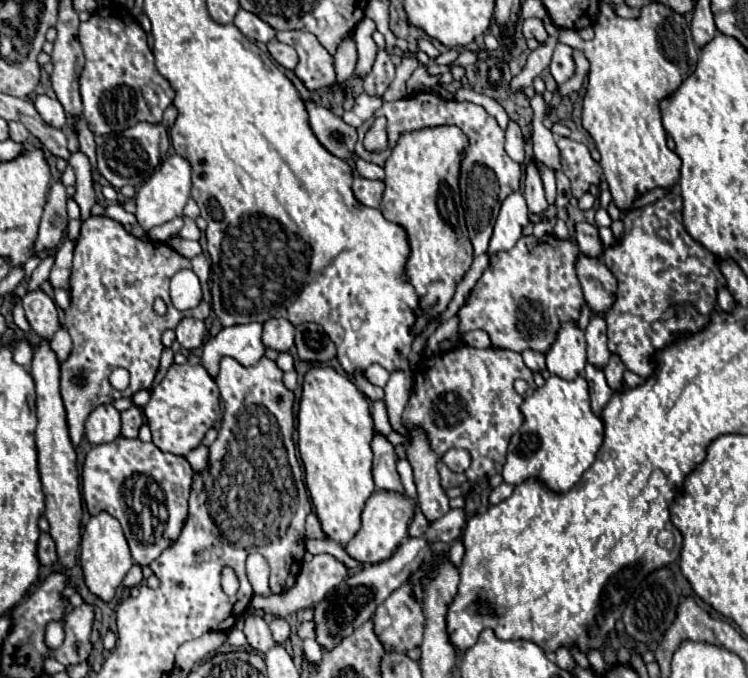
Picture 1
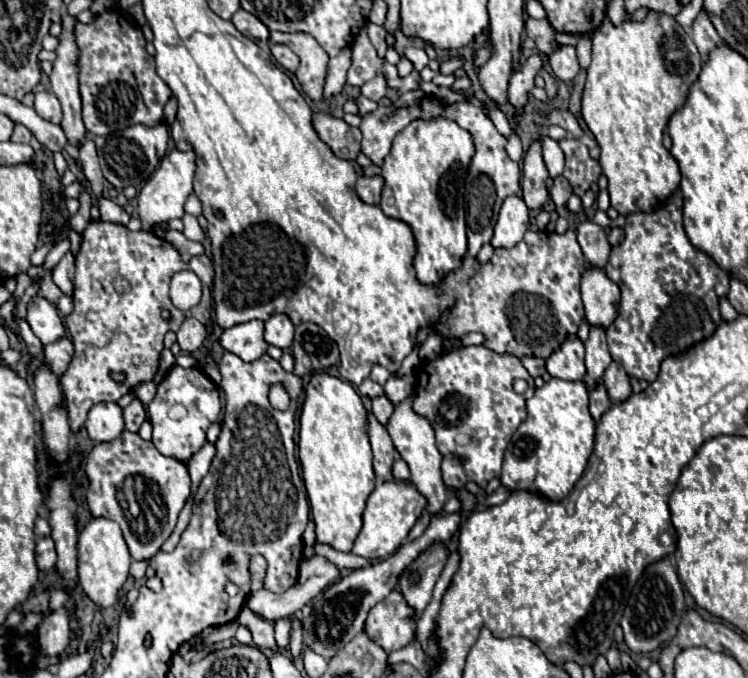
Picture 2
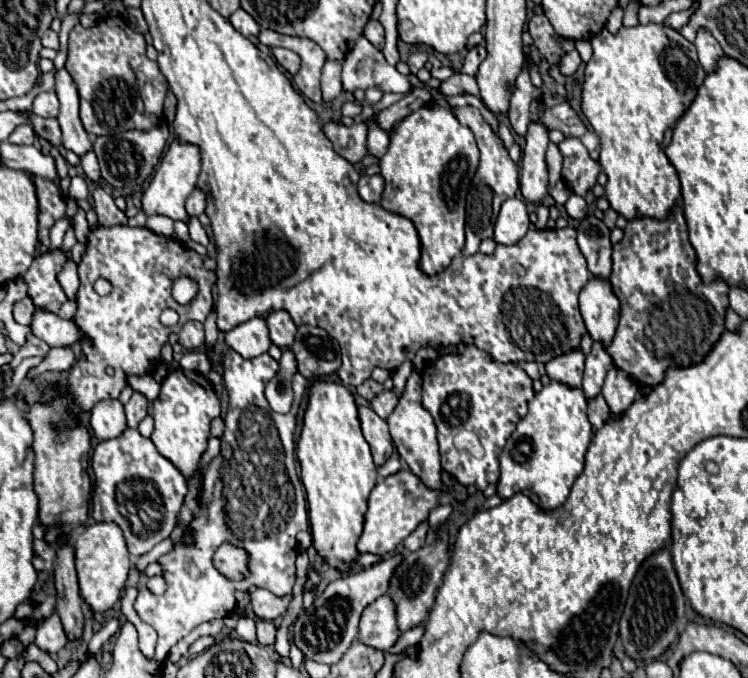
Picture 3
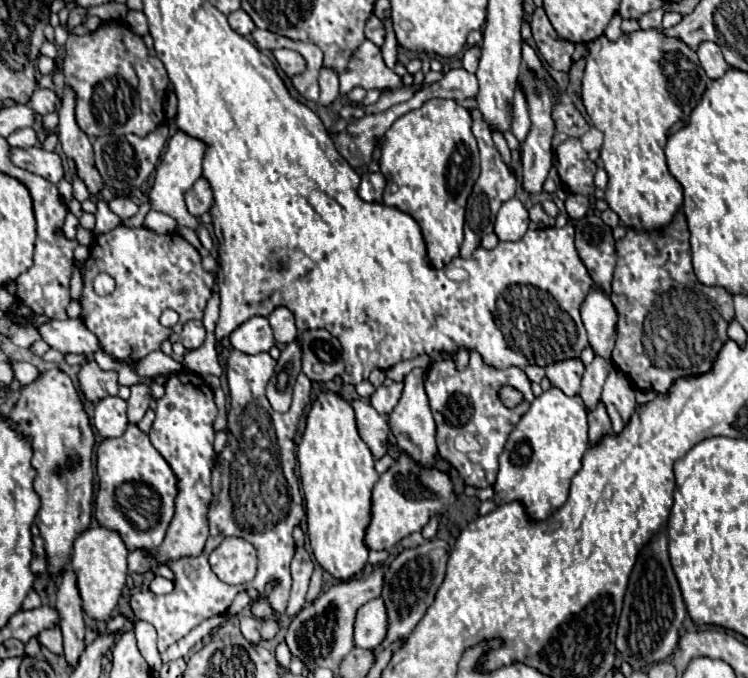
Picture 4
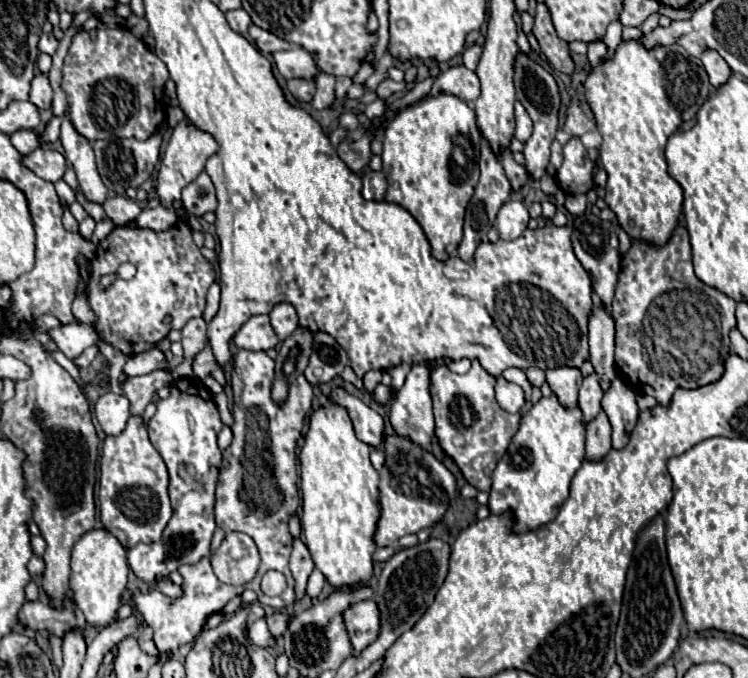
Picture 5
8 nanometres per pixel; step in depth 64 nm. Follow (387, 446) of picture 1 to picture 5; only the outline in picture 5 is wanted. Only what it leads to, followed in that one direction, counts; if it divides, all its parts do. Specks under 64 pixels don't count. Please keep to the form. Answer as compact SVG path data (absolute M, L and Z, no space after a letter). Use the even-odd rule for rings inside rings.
M334 388L330 392L328 400L332 404L342 406L342 408L348 410L358 440L370 444L372 448L382 444L382 438L384 438L384 420L382 420L382 416L376 410L366 406L360 398L348 394L344 388Z

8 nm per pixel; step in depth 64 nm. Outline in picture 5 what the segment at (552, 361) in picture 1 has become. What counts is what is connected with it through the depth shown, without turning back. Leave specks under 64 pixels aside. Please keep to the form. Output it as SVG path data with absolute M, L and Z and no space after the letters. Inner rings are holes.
M564 366L564 368L548 370L546 382L564 408L574 408L578 404L578 390L582 384L582 374L578 368Z

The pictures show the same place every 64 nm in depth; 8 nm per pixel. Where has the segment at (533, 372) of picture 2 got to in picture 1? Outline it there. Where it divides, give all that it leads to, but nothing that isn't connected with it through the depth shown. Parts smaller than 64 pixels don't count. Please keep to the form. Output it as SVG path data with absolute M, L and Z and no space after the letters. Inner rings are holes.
M524 350L524 352L522 352L522 358L524 358L524 364L526 364L532 372L542 372L542 370L546 368L546 364L544 364L544 354L540 354L540 352Z

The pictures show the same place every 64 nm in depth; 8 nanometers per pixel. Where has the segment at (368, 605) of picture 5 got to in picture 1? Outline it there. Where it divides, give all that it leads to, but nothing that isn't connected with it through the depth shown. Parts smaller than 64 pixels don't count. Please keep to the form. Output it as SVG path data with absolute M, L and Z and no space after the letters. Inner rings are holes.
M408 584L392 592L388 600L374 610L372 622L374 634L388 650L404 652L422 644L424 614L420 610L420 604L412 600Z

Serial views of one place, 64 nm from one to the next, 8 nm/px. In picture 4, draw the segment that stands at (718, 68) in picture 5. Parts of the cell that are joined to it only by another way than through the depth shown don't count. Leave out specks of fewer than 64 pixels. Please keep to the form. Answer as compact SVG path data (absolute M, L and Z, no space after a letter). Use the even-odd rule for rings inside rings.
M702 42L698 48L698 58L702 68L706 70L710 80L718 80L728 72L728 64L724 60L724 56L720 56L720 48L712 42Z

